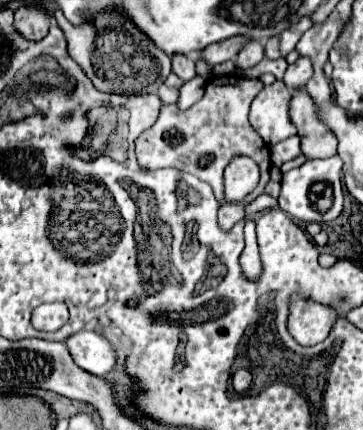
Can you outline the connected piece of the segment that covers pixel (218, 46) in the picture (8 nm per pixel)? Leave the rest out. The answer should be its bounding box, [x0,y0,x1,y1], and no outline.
[200,37,244,65]

